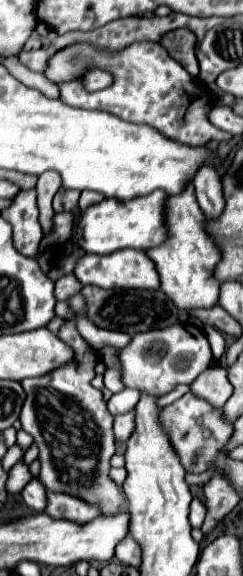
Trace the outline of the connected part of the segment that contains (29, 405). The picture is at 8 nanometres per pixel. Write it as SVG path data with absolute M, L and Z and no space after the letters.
M67 321L57 335L73 347L75 361L53 371L53 375L21 381L23 389L27 391L21 411L21 425L39 447L39 481L53 493L73 495L97 505L101 515L123 513L127 509L127 497L123 489L109 477L111 457L115 455L113 417L107 411L103 393L91 385L97 355L89 353L87 343L77 333L73 321Z

